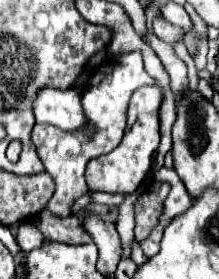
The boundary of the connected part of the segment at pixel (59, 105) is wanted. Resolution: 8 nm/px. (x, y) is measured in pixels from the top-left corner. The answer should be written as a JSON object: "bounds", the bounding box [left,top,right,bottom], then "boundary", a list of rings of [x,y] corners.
{"bounds":[33,88,89,131],"boundary":[[[43,88],[33,104],[36,123],[51,124],[64,131],[89,128],[89,120],[81,106],[81,94],[77,90],[59,92]]]}

